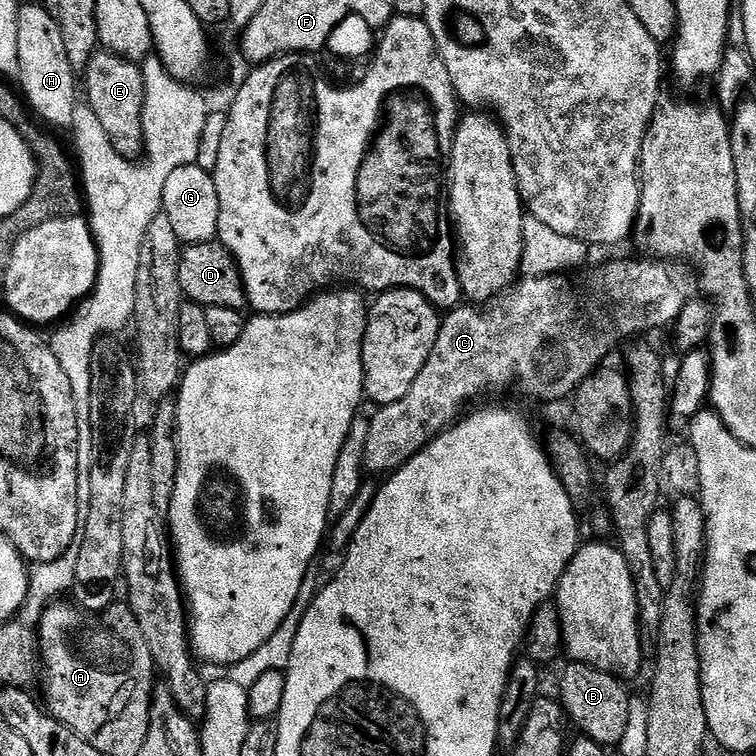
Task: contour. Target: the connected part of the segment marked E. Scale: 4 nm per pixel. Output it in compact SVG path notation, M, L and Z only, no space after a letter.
M100 50L89 61L86 71L86 100L95 111L104 129L122 155L136 158L145 147L144 106L146 103L146 83L139 63L111 50Z

